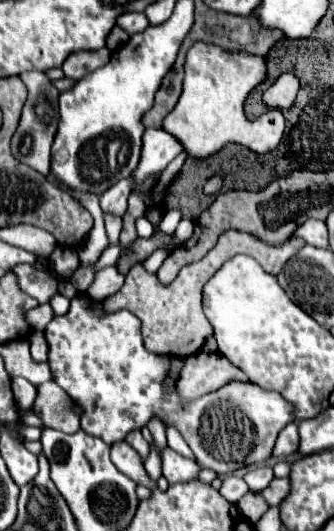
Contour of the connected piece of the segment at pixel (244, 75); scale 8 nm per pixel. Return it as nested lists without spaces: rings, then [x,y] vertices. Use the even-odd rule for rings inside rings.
[[[194,43],[186,55],[184,71],[184,91],[178,105],[162,121],[162,129],[180,141],[188,157],[202,161],[218,153],[226,143],[240,143],[256,153],[270,153],[278,147],[284,129],[258,129],[242,111],[242,99],[264,79],[266,65],[262,57],[226,53],[216,45]]]

